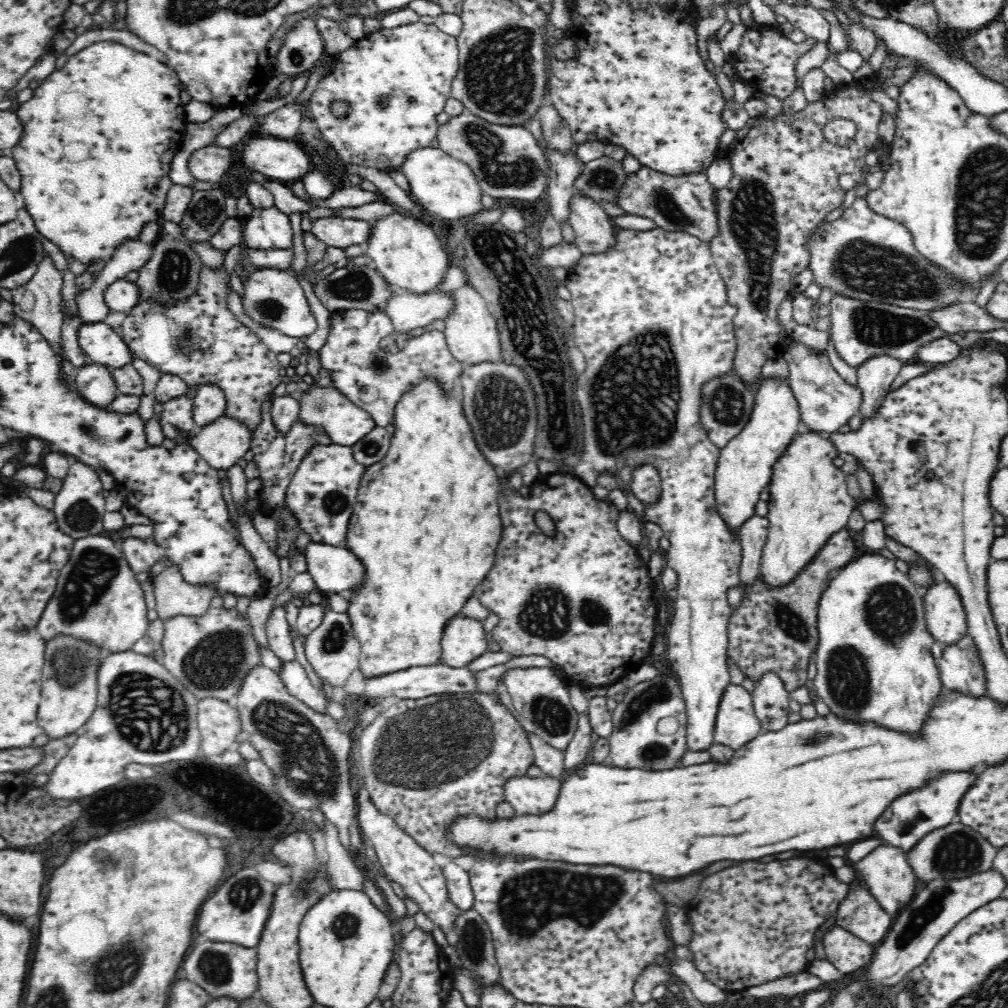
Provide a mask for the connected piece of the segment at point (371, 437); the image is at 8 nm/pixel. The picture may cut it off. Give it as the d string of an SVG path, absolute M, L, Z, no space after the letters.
M374 426L372 432L368 432L360 438L360 441L351 446L356 462L363 465L372 465L382 460L388 452L392 434L382 426Z

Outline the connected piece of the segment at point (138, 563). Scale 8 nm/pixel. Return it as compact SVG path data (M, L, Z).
M152 537L148 540L140 538L126 538L119 543L128 565L133 574L150 573L152 566L164 557L164 551L154 543Z

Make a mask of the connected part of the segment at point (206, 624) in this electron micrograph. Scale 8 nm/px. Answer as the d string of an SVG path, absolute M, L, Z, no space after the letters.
M210 607L202 616L178 615L164 620L160 662L197 698L226 701L238 694L246 674L261 664L258 646L248 619L240 617L236 609Z

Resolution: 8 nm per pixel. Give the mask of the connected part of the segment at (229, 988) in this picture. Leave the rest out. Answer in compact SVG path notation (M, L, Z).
M196 940L184 957L180 976L196 983L213 1000L230 998L235 1002L250 999L258 991L256 947L234 945L233 942L200 942Z

